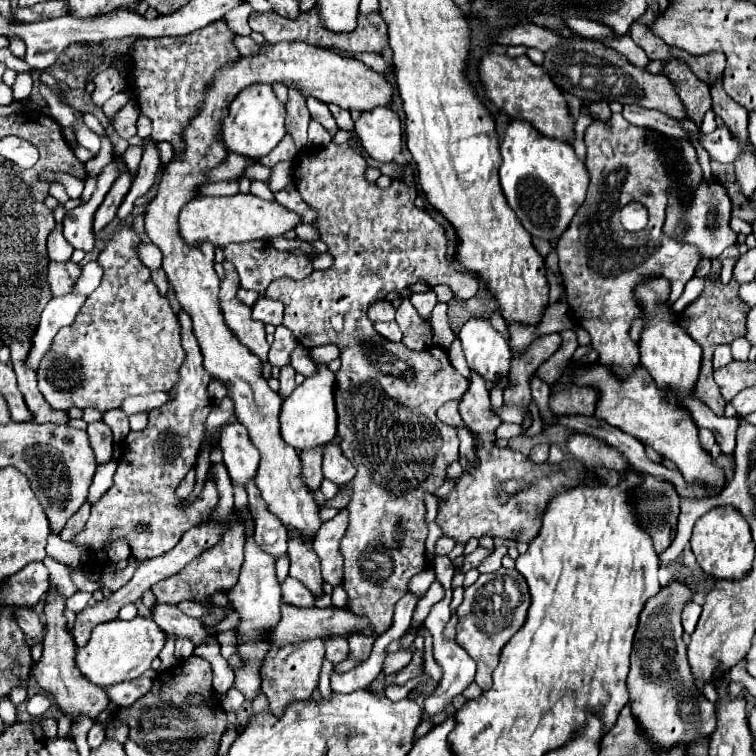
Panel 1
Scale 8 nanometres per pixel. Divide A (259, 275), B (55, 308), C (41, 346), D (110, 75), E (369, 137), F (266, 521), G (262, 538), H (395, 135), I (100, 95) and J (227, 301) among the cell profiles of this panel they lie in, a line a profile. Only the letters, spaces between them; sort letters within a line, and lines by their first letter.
A
B C
D I
E H
F G
J

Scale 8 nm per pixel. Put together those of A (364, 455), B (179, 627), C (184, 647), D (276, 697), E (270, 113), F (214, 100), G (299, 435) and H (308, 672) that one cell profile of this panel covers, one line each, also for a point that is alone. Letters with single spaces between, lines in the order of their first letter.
A
B
C
D H
E
F
G

